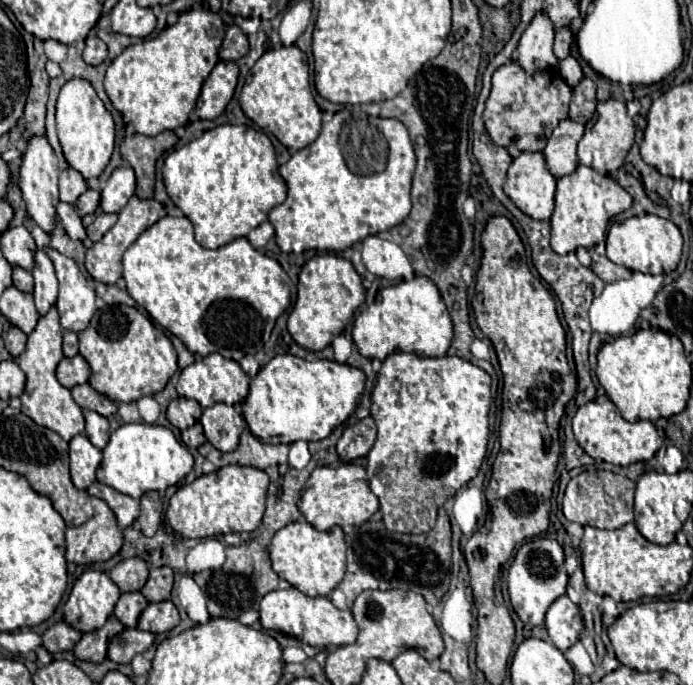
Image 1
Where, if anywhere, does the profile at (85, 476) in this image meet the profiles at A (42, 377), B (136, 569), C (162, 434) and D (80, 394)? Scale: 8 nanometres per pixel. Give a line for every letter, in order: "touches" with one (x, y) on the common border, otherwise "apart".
A: touches (75, 435)
B: apart
C: touches (98, 465)
D: apart

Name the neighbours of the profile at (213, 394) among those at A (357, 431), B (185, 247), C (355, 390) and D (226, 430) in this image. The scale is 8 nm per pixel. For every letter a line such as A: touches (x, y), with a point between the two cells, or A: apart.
A: apart
B: touches (221, 355)
C: touches (248, 391)
D: touches (221, 401)

